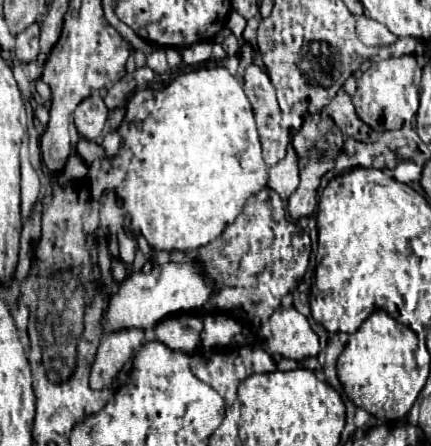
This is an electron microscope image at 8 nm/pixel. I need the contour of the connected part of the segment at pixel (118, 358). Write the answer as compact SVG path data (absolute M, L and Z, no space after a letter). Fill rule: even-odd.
M113 329L101 339L95 359L89 367L89 383L93 389L107 387L121 367L131 360L135 349L143 344L144 333L141 329Z

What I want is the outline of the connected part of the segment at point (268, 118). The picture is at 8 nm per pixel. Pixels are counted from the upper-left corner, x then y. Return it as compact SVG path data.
M251 65L243 73L243 87L253 105L263 155L285 155L289 147L289 131L281 127L281 109L269 75L259 65Z

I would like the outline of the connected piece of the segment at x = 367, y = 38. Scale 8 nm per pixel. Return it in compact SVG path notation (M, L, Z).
M361 15L361 17L357 19L357 23L355 23L355 33L357 33L357 37L359 37L365 45L369 45L369 47L391 45L391 43L397 39L397 37L391 35L381 23L377 23L377 21L373 21L373 19L365 17L365 15Z

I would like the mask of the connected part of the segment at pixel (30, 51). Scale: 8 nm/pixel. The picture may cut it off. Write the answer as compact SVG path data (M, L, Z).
M31 25L27 27L23 33L17 35L17 47L15 47L15 57L19 63L29 63L35 61L39 45L37 45L37 37L39 37L39 27Z

